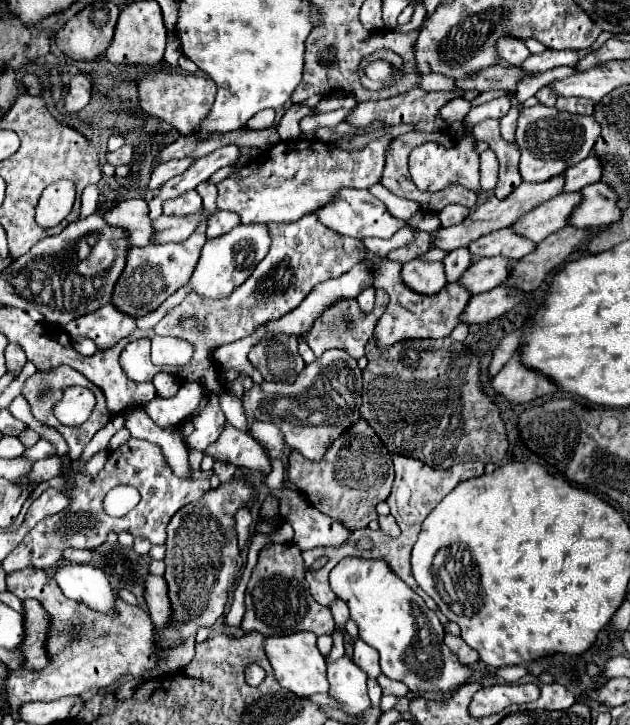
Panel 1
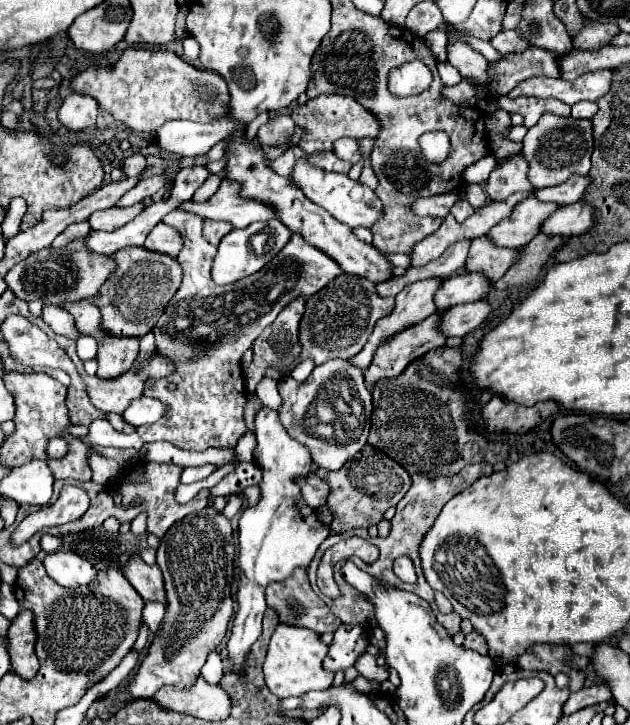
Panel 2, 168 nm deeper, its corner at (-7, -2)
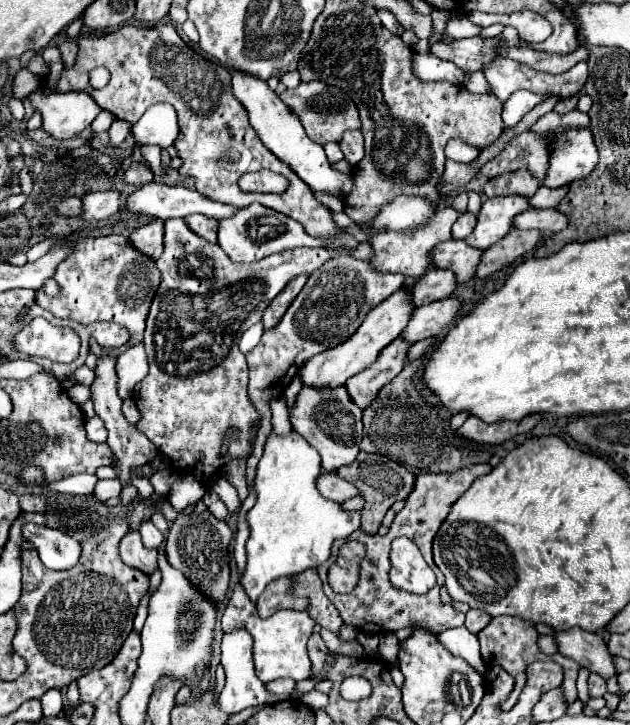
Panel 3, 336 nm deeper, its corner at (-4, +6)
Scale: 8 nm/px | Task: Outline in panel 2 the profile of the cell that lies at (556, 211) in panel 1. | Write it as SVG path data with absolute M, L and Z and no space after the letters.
M532 195L518 203L508 219L500 221L500 225L490 229L488 237L500 247L520 249L540 233L540 225L544 225L544 221L556 209L560 209L560 205L536 201L536 197Z

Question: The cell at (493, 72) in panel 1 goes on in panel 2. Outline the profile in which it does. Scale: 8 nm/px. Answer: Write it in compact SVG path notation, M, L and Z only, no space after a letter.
M466 43L448 45L448 63L452 63L464 79L470 79L480 85L484 85L484 81L488 81L490 61Z

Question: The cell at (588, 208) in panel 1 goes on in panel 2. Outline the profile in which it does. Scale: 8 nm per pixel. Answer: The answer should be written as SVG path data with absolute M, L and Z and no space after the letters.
M578 201L568 207L560 207L552 217L548 217L546 223L542 225L542 233L574 237L586 233L590 227L592 227L592 209L588 209L584 201Z

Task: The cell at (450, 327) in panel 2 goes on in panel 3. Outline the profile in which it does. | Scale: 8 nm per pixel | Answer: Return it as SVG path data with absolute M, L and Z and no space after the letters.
M453 297L417 307L413 311L407 327L403 329L401 337L407 343L417 343L421 339L441 335L443 331L449 329L449 325L455 323L459 307L461 307L459 299L453 299Z

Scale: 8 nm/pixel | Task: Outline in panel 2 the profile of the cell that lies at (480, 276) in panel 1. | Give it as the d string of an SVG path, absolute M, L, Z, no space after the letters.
M460 273L444 279L434 301L438 309L450 309L460 303L480 301L486 299L492 285L494 283L488 279L486 273Z

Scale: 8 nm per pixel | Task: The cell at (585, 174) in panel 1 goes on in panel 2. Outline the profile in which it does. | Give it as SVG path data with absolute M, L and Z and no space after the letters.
M570 177L568 181L556 185L556 187L548 187L548 189L538 189L534 195L540 201L556 201L560 205L570 205L580 201L580 197L584 195L584 189L588 189L588 177Z

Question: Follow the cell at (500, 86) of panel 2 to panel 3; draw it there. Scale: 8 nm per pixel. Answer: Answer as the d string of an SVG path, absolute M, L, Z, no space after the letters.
M469 37L469 39L455 39L451 43L435 43L433 53L439 59L453 61L457 67L461 67L465 73L481 71L485 63L497 57L499 41L493 39L481 39L481 37Z

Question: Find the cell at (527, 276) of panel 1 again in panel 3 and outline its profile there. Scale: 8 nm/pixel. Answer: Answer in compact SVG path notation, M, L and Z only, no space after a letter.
M513 229L501 241L497 241L497 245L491 245L489 249L483 251L481 261L475 269L475 277L485 279L487 275L511 265L515 259L533 251L539 239L541 239L539 231L517 231L517 229Z

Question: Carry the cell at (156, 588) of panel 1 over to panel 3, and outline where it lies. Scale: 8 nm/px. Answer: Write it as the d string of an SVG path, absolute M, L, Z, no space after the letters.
M129 531L119 545L119 553L125 565L131 565L147 575L157 569L157 549L147 549L141 541L139 531Z

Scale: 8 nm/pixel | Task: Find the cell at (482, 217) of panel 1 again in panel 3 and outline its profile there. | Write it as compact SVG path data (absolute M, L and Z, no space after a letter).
M441 207L425 229L417 229L417 231L409 231L409 233L381 233L381 235L375 235L371 239L371 247L373 247L373 255L369 259L371 269L377 269L377 273L401 273L405 277L415 277L415 279L421 277L429 267L429 251L437 243L449 241L451 225L455 223L455 219L459 215L461 213L455 211L453 207Z

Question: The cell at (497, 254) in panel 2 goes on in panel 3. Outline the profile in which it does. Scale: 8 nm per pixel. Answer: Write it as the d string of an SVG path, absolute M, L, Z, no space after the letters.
M451 239L451 241L437 245L437 249L433 249L433 253L429 253L429 259L431 259L433 267L449 269L455 273L459 283L465 283L465 281L473 279L481 253L483 253L481 249L465 245L465 241Z

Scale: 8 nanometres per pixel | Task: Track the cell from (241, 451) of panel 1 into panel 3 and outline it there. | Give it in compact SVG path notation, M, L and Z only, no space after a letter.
M323 473L317 481L317 489L325 499L331 499L335 503L345 503L347 499L359 495L359 491L337 473Z

